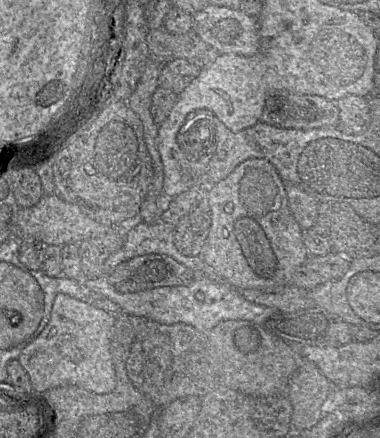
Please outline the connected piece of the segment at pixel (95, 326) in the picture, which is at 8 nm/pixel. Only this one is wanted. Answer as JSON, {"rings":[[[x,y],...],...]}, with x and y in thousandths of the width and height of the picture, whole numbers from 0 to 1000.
{"rings":[[[176,671],[145,676],[129,733],[105,765],[55,804],[47,822],[71,849],[95,897],[171,879],[208,881],[253,900],[282,900],[305,884],[305,852],[292,808],[292,765],[303,721]]]}

